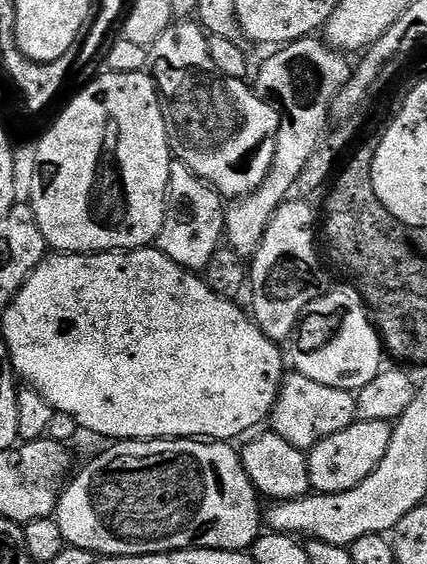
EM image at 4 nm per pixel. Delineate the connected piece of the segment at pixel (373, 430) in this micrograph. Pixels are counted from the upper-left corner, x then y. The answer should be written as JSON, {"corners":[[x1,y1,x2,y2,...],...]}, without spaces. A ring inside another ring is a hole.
{"corners":[[355,420,345,431,337,431,329,439,317,443,307,453,309,463,309,483,315,493,340,493,357,487,385,459,385,451,389,451,391,431,390,421]]}

